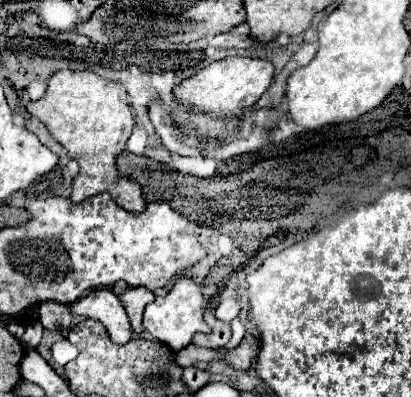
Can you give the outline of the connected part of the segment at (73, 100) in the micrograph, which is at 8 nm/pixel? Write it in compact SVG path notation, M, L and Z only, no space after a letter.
M58 70L50 76L46 96L36 102L28 102L26 110L36 116L48 132L68 150L70 158L80 164L80 172L74 178L72 202L82 202L100 192L108 192L118 206L132 214L140 214L146 208L140 184L122 178L116 170L116 156L126 150L126 140L132 134L134 118L126 100L126 88L118 82L110 82L94 72Z

